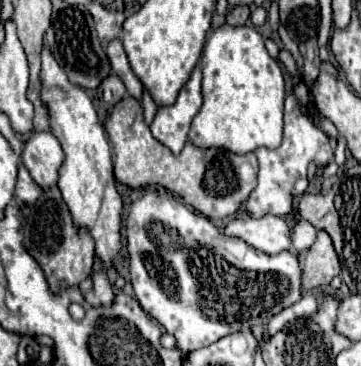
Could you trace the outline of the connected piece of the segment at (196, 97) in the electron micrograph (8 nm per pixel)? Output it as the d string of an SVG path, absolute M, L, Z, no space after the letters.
M200 66L192 70L190 80L180 90L178 98L170 106L158 106L154 120L152 120L152 136L160 140L164 146L168 146L174 154L178 154L188 140L190 122L196 116L196 112L202 106L202 94L200 94Z

